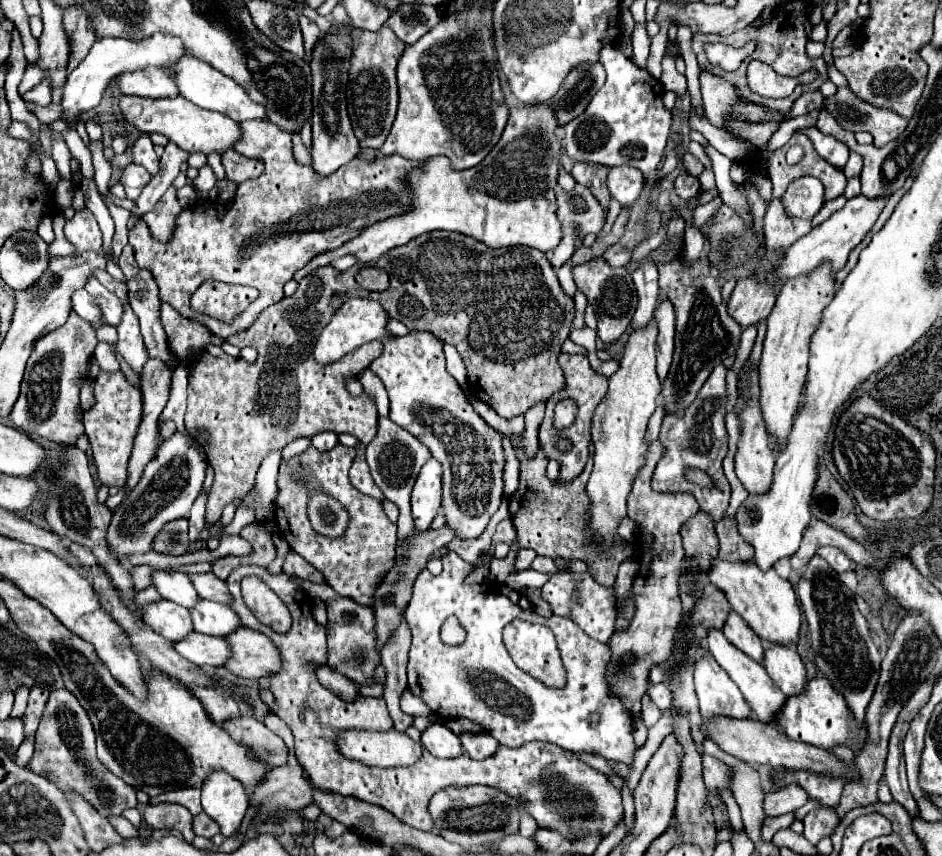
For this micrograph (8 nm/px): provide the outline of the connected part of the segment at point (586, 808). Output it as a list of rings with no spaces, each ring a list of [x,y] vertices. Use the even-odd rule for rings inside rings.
[[[237,566],[227,578],[229,592],[233,594],[231,608],[245,620],[245,626],[255,628],[269,636],[277,648],[281,650],[283,668],[277,676],[259,680],[259,698],[269,708],[269,712],[277,714],[293,732],[295,738],[295,754],[309,778],[317,788],[325,792],[335,792],[341,796],[353,796],[361,802],[377,804],[391,812],[401,822],[417,828],[417,830],[433,830],[433,820],[429,816],[427,804],[431,796],[447,786],[471,786],[485,784],[503,790],[509,796],[515,796],[539,828],[559,830],[567,840],[579,840],[589,834],[599,834],[605,838],[615,830],[615,826],[623,818],[621,790],[615,788],[605,774],[581,762],[573,752],[563,750],[549,742],[529,742],[521,748],[499,746],[497,752],[487,760],[471,760],[469,756],[459,756],[457,760],[437,760],[427,750],[413,764],[405,768],[369,768],[357,760],[347,760],[339,754],[335,746],[335,738],[349,730],[389,730],[393,720],[387,712],[383,698],[365,698],[357,700],[357,704],[345,704],[345,700],[337,700],[327,688],[323,688],[315,676],[315,670],[327,662],[327,632],[325,626],[317,624],[311,614],[311,596],[303,590],[297,590],[291,576],[285,572],[271,574],[263,566]],[[255,574],[269,584],[269,588],[283,600],[293,616],[293,626],[285,634],[277,634],[269,626],[263,626],[243,601],[240,581],[243,576]],[[299,714],[305,718],[301,720]]]

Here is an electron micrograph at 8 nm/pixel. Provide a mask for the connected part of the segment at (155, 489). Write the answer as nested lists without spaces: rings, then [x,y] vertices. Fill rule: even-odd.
[[[175,432],[169,440],[165,440],[159,446],[155,458],[147,464],[137,488],[123,504],[115,508],[107,540],[111,552],[117,558],[123,560],[127,554],[149,552],[153,536],[157,536],[163,524],[189,516],[189,510],[201,492],[207,472],[207,458],[201,454],[203,448],[193,448],[189,440],[191,438],[181,432]]]

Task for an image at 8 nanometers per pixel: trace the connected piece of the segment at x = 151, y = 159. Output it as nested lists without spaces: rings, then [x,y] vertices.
[[[141,136],[135,140],[133,144],[133,162],[145,166],[151,176],[155,176],[159,172],[159,156],[153,150],[153,142],[149,136]]]

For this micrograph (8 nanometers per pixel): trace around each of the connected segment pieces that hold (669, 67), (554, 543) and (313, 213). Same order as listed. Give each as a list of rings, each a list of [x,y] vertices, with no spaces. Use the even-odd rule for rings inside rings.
[[[667,52],[667,54],[663,56],[663,74],[661,74],[659,82],[661,82],[665,88],[673,90],[677,96],[681,96],[681,94],[687,90],[687,80],[685,80],[685,76],[675,70],[675,54],[673,54],[673,52]]]
[[[511,435],[510,440],[520,463],[519,490],[509,500],[509,512],[511,512],[511,520],[515,524],[515,530],[517,530],[519,548],[531,548],[539,556],[583,560],[589,564],[591,576],[595,576],[595,580],[599,584],[613,586],[615,578],[617,578],[619,564],[623,560],[627,560],[631,554],[629,554],[629,550],[625,550],[625,546],[623,546],[625,540],[621,536],[617,536],[613,540],[613,546],[609,550],[599,550],[597,546],[593,546],[595,540],[589,532],[589,508],[591,508],[589,504],[591,504],[591,500],[585,492],[585,486],[587,486],[587,480],[591,474],[591,466],[587,464],[587,470],[583,472],[583,476],[577,476],[569,484],[551,482],[545,476],[547,460],[545,460],[542,449],[539,448],[535,457],[527,458],[519,446],[519,442],[521,442],[519,435]]]
[[[257,120],[239,126],[243,136],[241,144],[235,144],[234,150],[241,154],[255,154],[253,158],[261,160],[265,170],[261,176],[237,186],[236,198],[223,218],[217,218],[215,204],[211,202],[185,208],[179,216],[173,242],[169,244],[157,244],[143,220],[129,230],[129,244],[135,250],[135,260],[139,268],[149,270],[157,280],[161,302],[171,304],[187,318],[199,320],[221,338],[231,336],[233,324],[199,314],[189,306],[193,292],[205,280],[257,288],[259,296],[245,312],[263,312],[267,306],[283,298],[285,282],[291,280],[309,260],[321,252],[343,246],[349,238],[375,222],[413,210],[413,194],[407,176],[415,168],[421,168],[421,162],[407,160],[399,154],[377,160],[353,158],[333,176],[317,180],[311,166],[295,162],[289,132],[271,122],[261,124]]]

